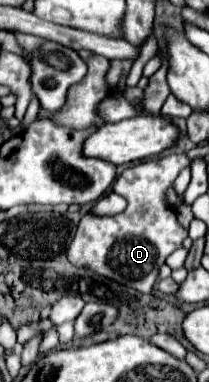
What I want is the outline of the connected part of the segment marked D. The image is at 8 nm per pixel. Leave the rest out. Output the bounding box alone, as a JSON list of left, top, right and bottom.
[68,154,188,292]

